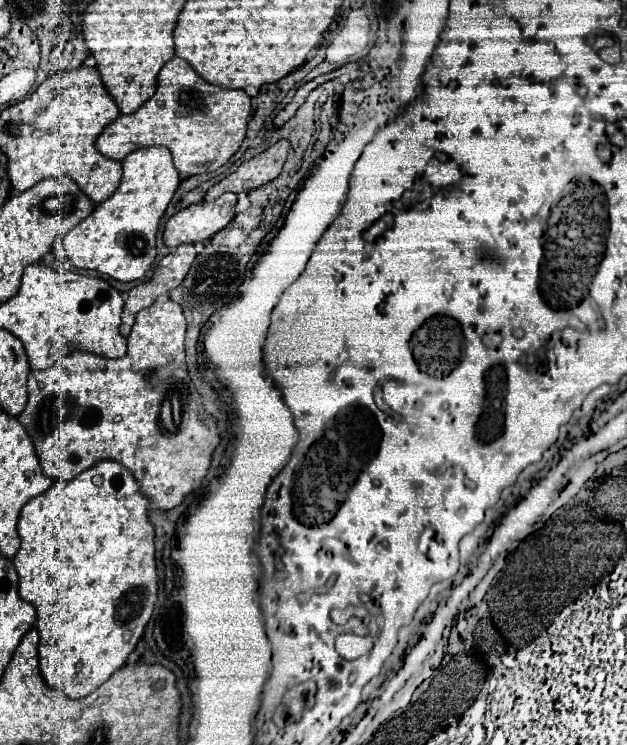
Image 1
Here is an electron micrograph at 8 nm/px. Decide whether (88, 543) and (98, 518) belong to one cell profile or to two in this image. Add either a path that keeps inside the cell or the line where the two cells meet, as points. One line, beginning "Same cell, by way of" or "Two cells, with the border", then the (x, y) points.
Same cell, by way of (91, 540), (97, 532)

